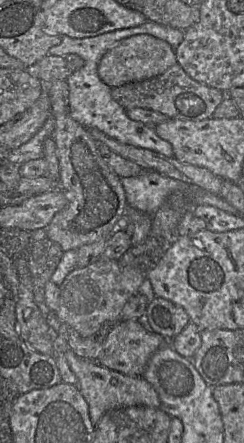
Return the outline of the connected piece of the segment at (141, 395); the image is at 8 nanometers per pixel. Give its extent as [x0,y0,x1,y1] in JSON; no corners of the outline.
[53,333,160,425]

